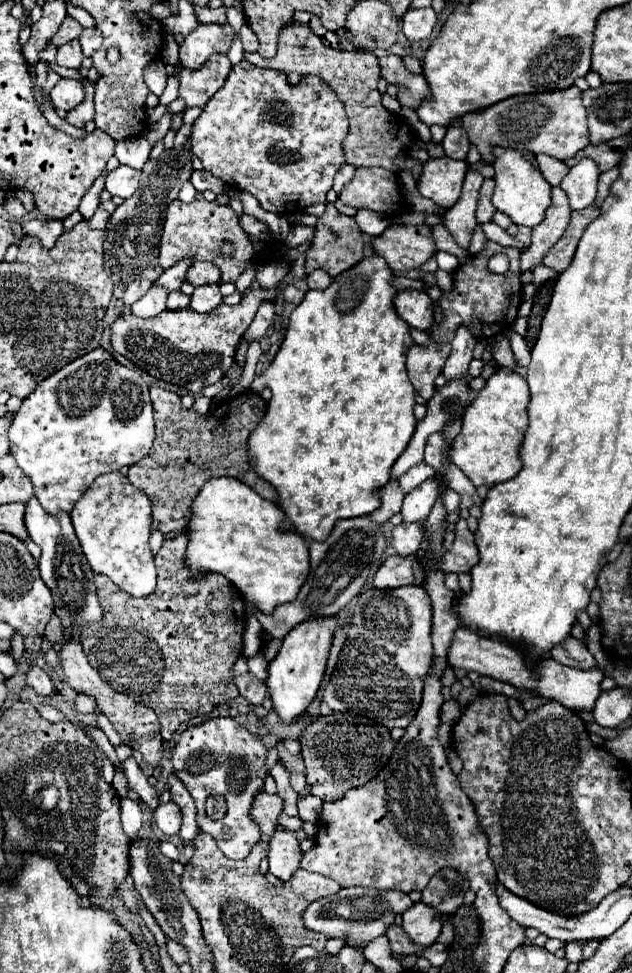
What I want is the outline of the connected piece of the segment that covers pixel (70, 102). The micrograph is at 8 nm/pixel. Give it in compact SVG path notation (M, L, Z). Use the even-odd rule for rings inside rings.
M62 78L52 90L50 90L50 98L54 108L60 110L72 110L76 108L82 100L84 100L84 86L78 80L70 80L70 78Z

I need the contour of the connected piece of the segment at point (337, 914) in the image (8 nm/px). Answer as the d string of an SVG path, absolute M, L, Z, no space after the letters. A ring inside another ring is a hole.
M344 888L334 896L326 896L312 902L304 910L302 922L306 928L314 932L326 934L328 938L342 938L346 946L364 950L364 946L370 940L386 932L386 926L394 922L394 914L402 914L414 904L404 892L386 892L382 896L378 890L372 890L372 888ZM382 896L386 896L386 900ZM382 908L384 908L384 922L382 922Z

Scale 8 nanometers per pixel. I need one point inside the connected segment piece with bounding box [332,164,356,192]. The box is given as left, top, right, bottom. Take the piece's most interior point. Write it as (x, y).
(346, 172)

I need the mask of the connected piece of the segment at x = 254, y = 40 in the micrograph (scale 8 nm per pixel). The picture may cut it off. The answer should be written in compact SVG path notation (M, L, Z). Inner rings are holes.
M243 25L240 29L240 39L243 49L246 52L257 52L259 48L259 41L256 34L250 29L248 25Z

